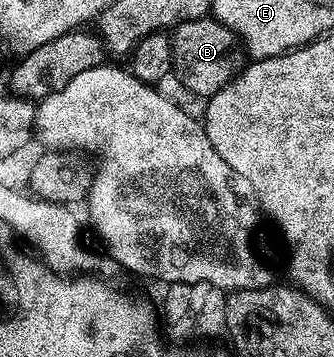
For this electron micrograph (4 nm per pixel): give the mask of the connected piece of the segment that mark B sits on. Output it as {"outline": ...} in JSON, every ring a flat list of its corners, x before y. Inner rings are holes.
{"outline":[[206,17,178,23,172,28,171,38,173,75,191,94,202,95,202,100,207,101,215,93,219,93,219,89,226,87,242,66,243,51,237,34,224,27,218,19]]}

